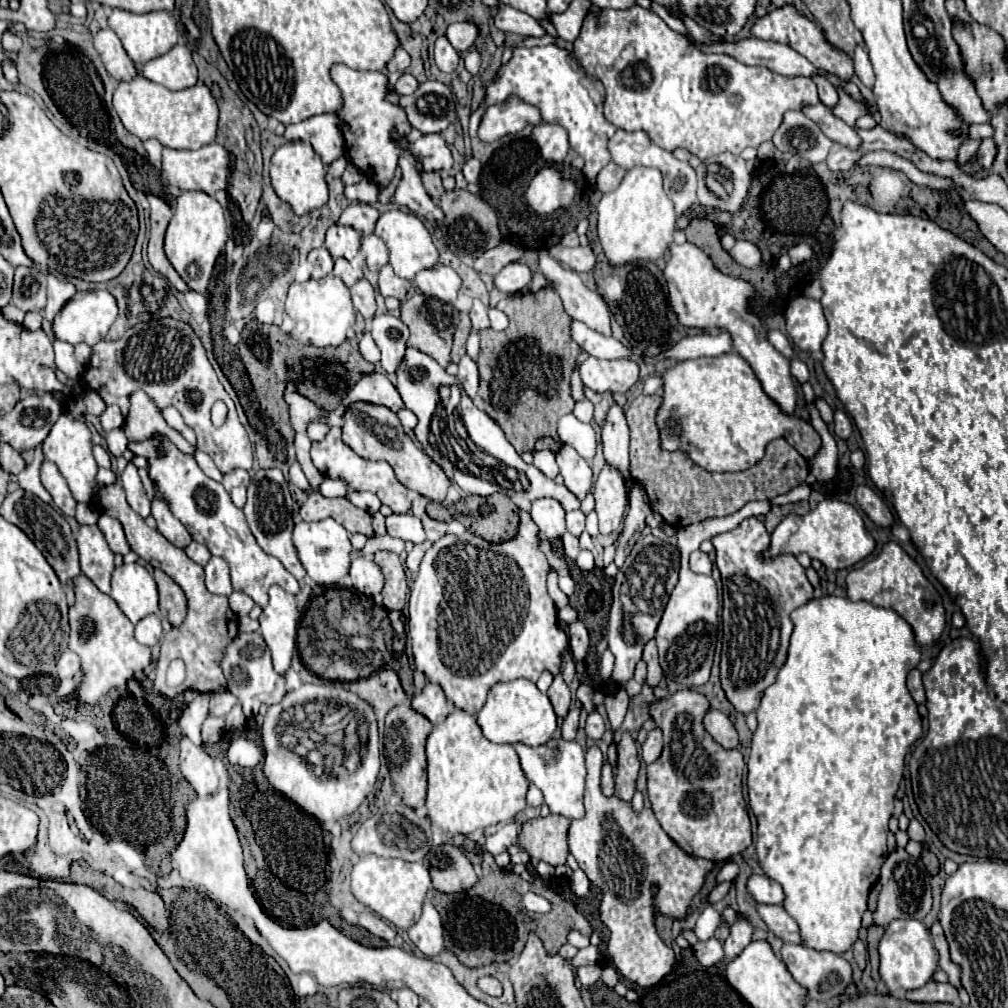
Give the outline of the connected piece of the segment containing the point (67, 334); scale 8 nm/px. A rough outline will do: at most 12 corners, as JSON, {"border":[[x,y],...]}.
{"border":[[106,289],[80,291],[54,317],[54,337],[94,345],[118,315]]}

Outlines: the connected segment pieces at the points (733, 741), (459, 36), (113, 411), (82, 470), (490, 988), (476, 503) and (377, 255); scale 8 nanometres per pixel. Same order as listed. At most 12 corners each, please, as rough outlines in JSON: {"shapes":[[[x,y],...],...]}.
{"shapes":[[[710,709],[704,727],[724,749],[738,747],[726,713]],[[474,21],[452,23],[448,41],[458,53],[470,51],[480,35]],[[116,405],[102,413],[104,431],[122,427],[124,417]],[[64,413],[44,439],[76,501],[98,471],[86,423]],[[482,977],[478,981],[486,995],[500,997],[502,985],[494,977]],[[502,493],[470,495],[450,507],[490,543],[514,539],[518,507]],[[364,235],[362,251],[370,271],[388,263],[378,235]]]}

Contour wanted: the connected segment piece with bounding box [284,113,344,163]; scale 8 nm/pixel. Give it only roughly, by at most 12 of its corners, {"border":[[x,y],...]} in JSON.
{"border":[[314,115],[288,125],[286,141],[304,139],[332,163],[344,155],[338,117]]}

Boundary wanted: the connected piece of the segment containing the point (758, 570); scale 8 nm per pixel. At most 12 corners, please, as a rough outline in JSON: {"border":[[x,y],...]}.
{"border":[[756,517],[714,535],[722,687],[758,709],[812,599]]}

